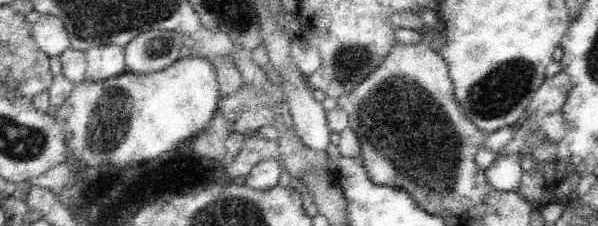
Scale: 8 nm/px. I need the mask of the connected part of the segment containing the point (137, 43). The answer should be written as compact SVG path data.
M176 31L141 32L124 47L125 72L148 74L164 70L180 60L180 50L188 42Z

